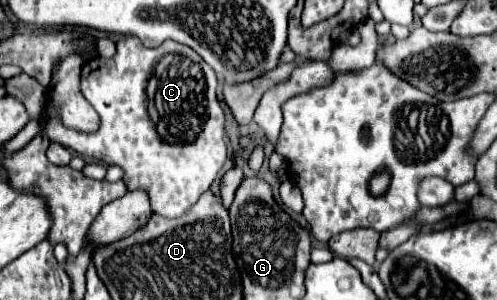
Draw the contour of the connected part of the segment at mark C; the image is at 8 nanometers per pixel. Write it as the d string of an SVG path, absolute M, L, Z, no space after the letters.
M120 36L116 56L110 60L92 58L82 66L80 90L100 116L100 128L92 134L78 132L50 116L46 130L52 142L72 148L84 158L94 158L106 166L116 164L124 170L124 182L130 190L144 188L150 196L152 212L164 218L180 218L198 196L210 188L224 164L230 160L226 144L226 116L216 98L216 72L190 46L166 40L158 48L146 48L138 36Z

